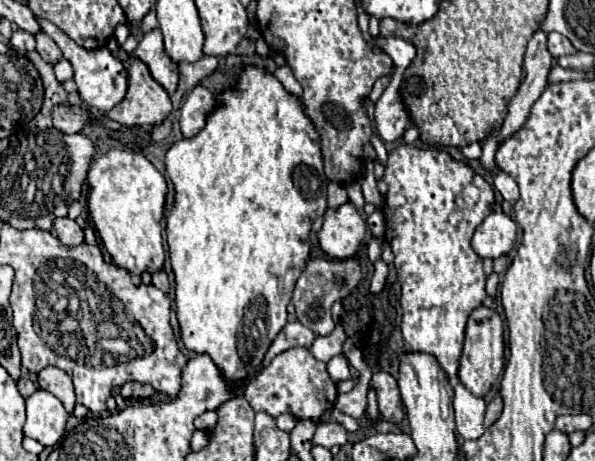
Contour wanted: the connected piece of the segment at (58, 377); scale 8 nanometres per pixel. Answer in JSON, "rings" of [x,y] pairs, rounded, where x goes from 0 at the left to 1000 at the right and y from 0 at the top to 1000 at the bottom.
{"rings":[[[81,794],[81,798],[67,803],[64,807],[64,837],[71,846],[87,850],[108,876],[108,885],[121,898],[124,876],[128,876],[128,863],[124,863],[121,824],[118,824],[118,816],[108,803],[101,803],[94,794]]]}

